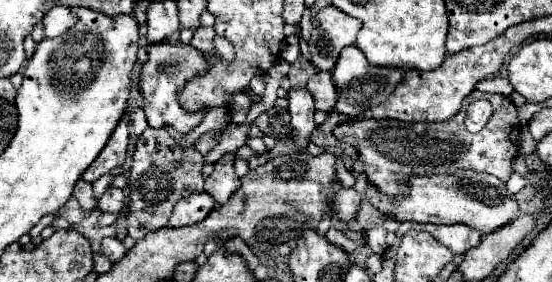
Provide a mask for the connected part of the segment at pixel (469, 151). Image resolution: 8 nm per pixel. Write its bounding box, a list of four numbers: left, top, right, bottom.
[335,90,519,197]

